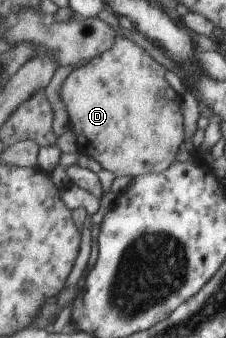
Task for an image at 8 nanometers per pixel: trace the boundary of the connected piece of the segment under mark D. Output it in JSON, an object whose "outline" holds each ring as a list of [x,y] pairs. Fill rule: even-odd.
{"outline":[[[117,36],[109,51],[75,67],[63,81],[60,98],[66,107],[69,127],[81,144],[79,152],[92,156],[102,169],[115,177],[164,172],[184,138],[180,104],[164,72],[164,66],[144,50],[140,52],[130,46],[124,36]],[[144,102],[148,102],[144,114],[154,116],[154,134],[152,128],[146,128],[146,122],[152,126],[152,118],[142,118]]]}

